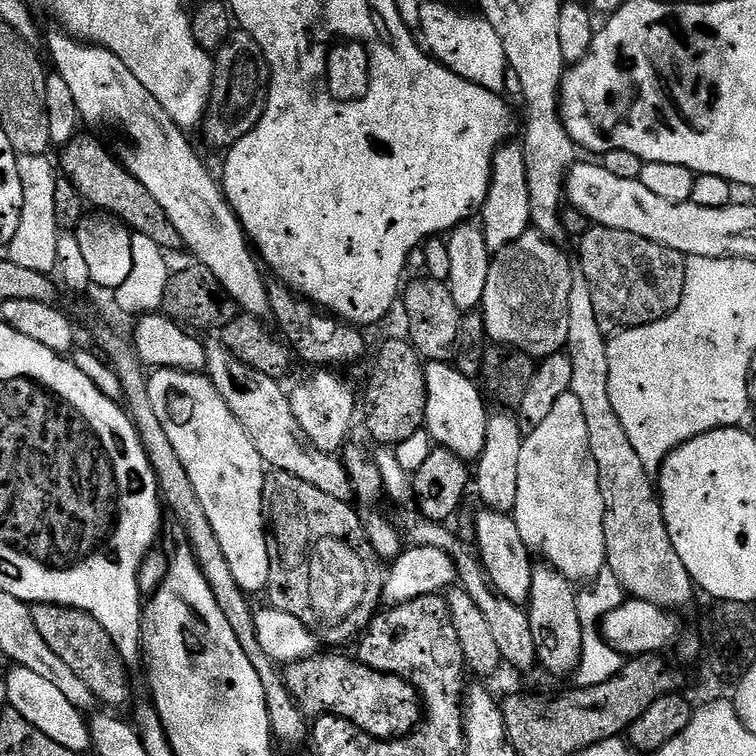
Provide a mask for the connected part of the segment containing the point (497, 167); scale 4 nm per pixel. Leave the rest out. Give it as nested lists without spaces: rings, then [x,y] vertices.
[[[505,142],[496,149],[492,156],[492,181],[478,216],[489,252],[495,254],[516,241],[529,231],[532,215],[530,214],[530,186],[526,182],[526,158],[523,143]]]

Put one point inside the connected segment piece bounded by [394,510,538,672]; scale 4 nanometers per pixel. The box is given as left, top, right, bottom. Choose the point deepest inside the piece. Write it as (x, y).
(509, 622)

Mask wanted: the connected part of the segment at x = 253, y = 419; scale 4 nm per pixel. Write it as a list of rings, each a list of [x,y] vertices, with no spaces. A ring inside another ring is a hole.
[[[220,338],[207,341],[206,358],[208,379],[218,390],[218,394],[222,394],[226,406],[230,406],[234,418],[238,418],[242,430],[250,434],[250,442],[254,442],[258,454],[269,469],[294,474],[294,478],[302,478],[302,482],[318,486],[318,490],[330,494],[330,498],[347,501],[353,499],[352,479],[348,476],[343,459],[339,455],[318,450],[318,446],[314,446],[310,438],[302,434],[302,426],[298,426],[298,418],[294,418],[292,397],[287,391],[284,393],[280,380],[246,366],[246,362],[230,354]]]

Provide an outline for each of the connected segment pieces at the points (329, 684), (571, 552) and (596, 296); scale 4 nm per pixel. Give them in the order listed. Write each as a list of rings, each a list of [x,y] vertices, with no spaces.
[[[315,654],[287,665],[284,681],[305,717],[336,716],[349,720],[374,740],[387,742],[416,731],[422,720],[422,701],[416,687],[389,672],[379,672],[348,656]]]
[[[570,390],[554,402],[542,426],[523,437],[518,463],[518,496],[510,513],[522,534],[522,542],[537,557],[545,556],[551,567],[573,582],[591,582],[605,571],[606,534],[604,503],[598,466],[590,450],[586,414]]]
[[[592,226],[588,233],[579,238],[578,245],[578,271],[584,275],[590,286],[590,299],[594,301],[594,318],[598,318],[601,332],[615,334],[626,328],[637,328],[665,320],[682,302],[688,260],[678,250],[663,248],[658,246],[658,242],[650,242],[650,238],[638,238],[638,234],[630,234],[626,230],[599,226]]]

